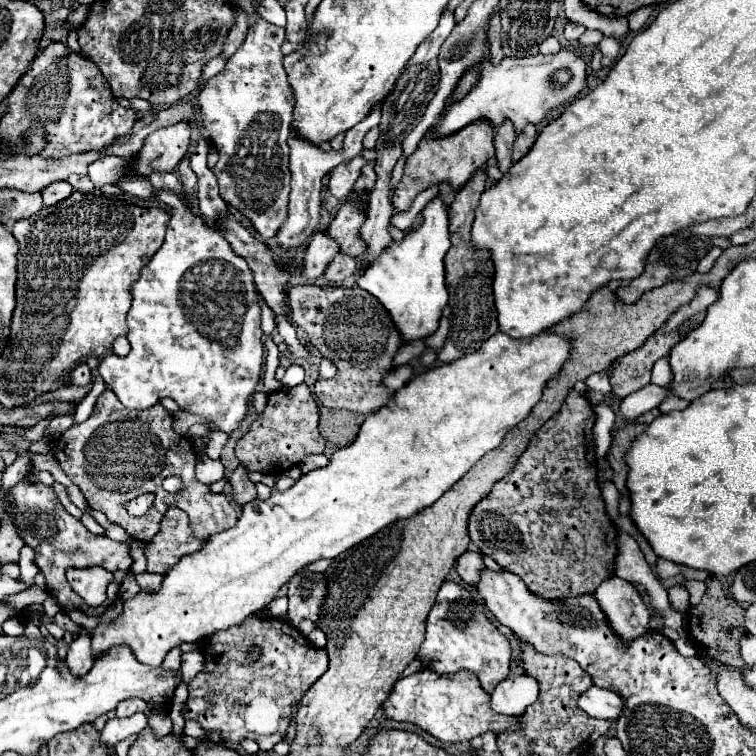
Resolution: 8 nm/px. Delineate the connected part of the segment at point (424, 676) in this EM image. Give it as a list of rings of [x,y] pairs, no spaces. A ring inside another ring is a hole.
[[[432,670],[400,678],[384,702],[384,712],[396,722],[412,722],[420,726],[442,742],[464,742],[486,732],[520,732],[520,718],[496,714],[490,708],[490,694],[480,686],[476,674],[464,670],[446,678],[434,674]]]

